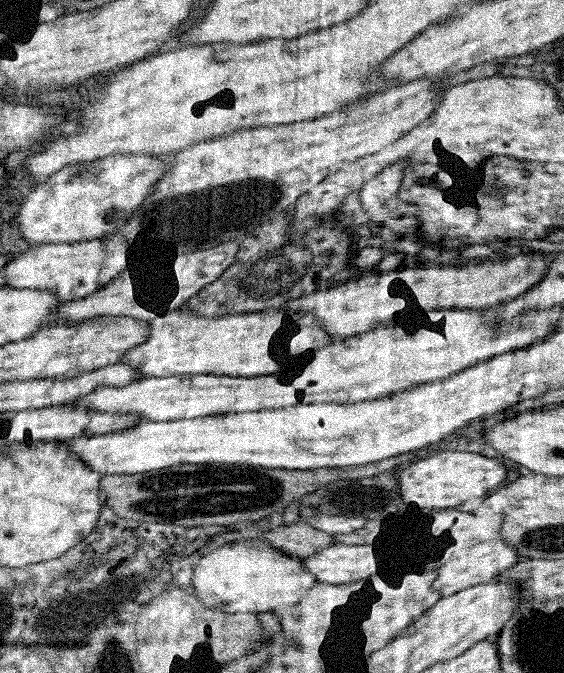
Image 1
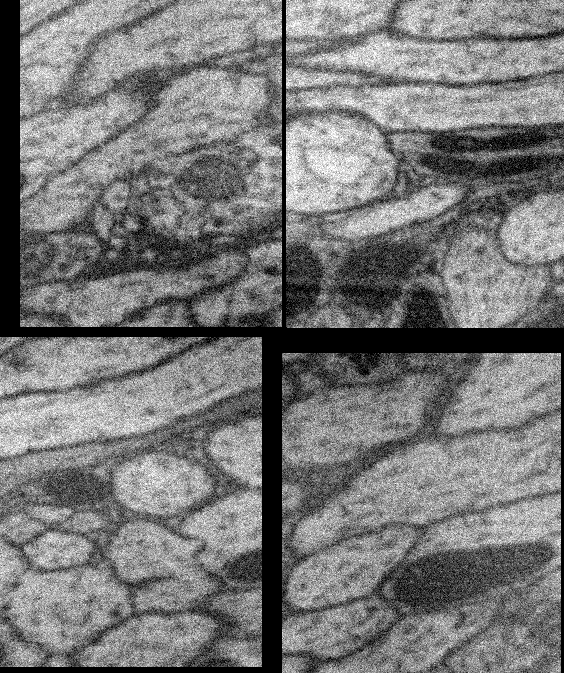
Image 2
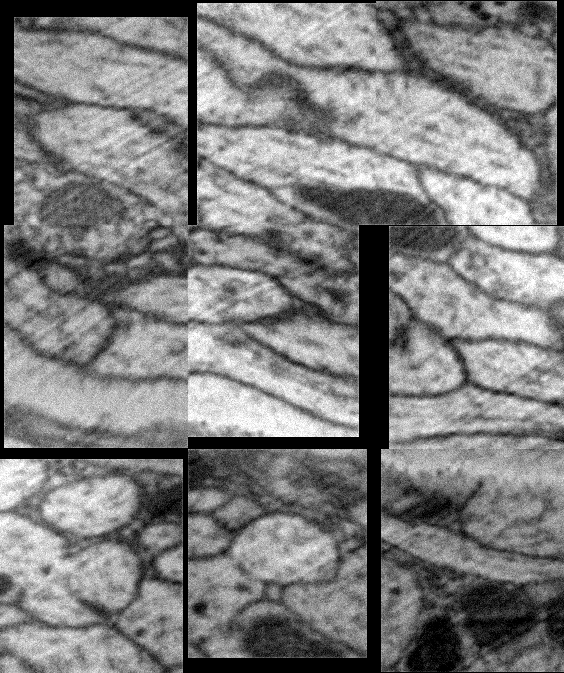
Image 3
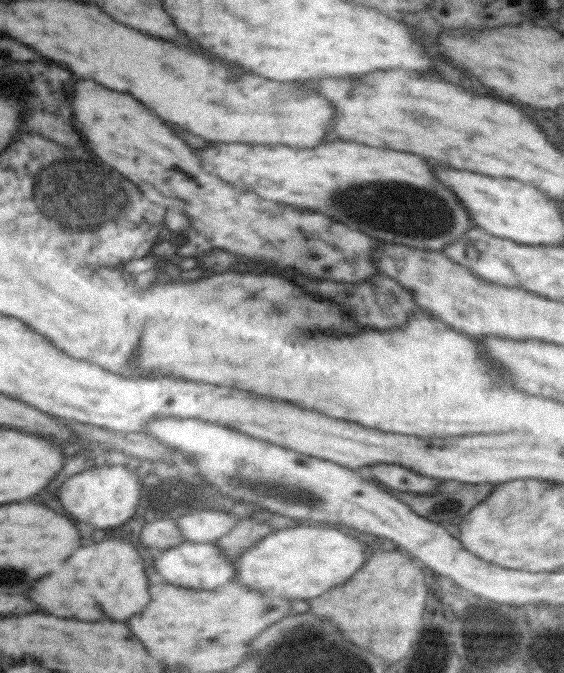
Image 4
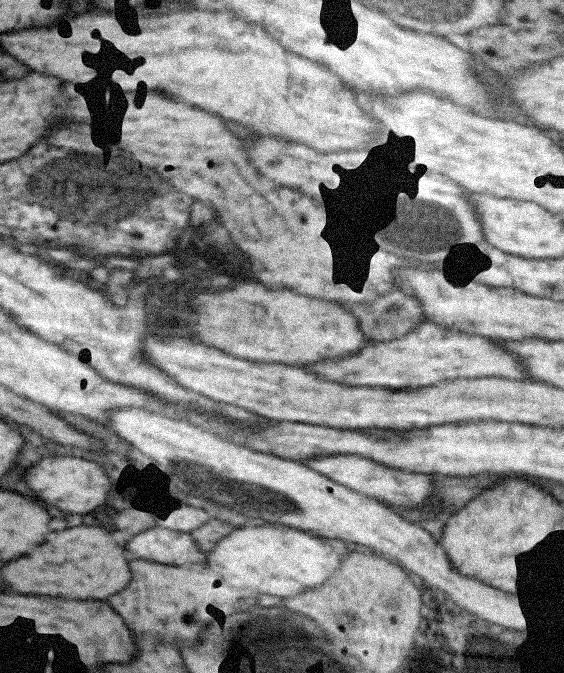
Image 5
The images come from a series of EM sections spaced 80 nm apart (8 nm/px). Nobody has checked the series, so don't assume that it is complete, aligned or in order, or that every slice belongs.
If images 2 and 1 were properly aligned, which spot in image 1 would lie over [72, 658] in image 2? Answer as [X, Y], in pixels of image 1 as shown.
[379, 661]

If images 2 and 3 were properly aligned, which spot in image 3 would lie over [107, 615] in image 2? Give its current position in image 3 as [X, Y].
[149, 634]

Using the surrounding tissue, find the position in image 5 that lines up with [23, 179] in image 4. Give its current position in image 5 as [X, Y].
[25, 178]

